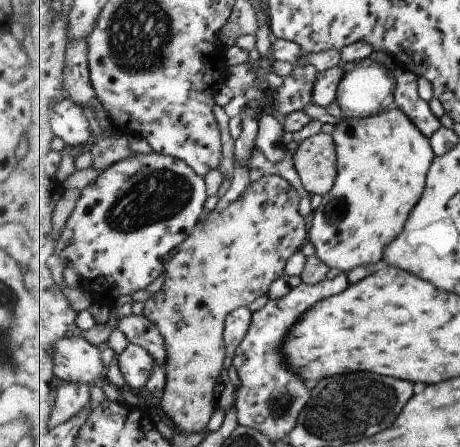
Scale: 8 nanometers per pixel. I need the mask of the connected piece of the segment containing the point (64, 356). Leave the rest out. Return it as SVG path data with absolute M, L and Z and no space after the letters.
M83 335L65 337L53 347L53 373L59 382L100 385L107 377L107 365L101 359L101 348Z

